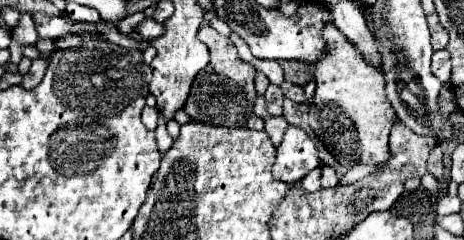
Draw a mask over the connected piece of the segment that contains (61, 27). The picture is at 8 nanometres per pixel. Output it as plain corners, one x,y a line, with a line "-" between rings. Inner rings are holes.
47,16
47,22
45,24
39,24
39,36
41,38
57,38
57,36
65,36
71,32
71,28
75,26
101,26
101,24
111,24
111,26
119,26
119,22
105,22
105,20
99,20
99,22
77,22
77,20
71,20
69,16
67,18
61,18
61,16

